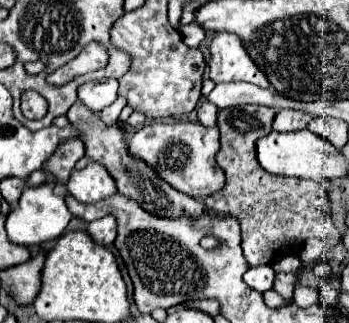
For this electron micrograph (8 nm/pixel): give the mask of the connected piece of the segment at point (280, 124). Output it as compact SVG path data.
M281 109L281 111L277 111L277 115L275 115L273 129L275 129L275 131L281 131L281 133L299 131L299 129L305 129L311 119L313 119L313 117L311 117L309 113L305 113L305 111Z

